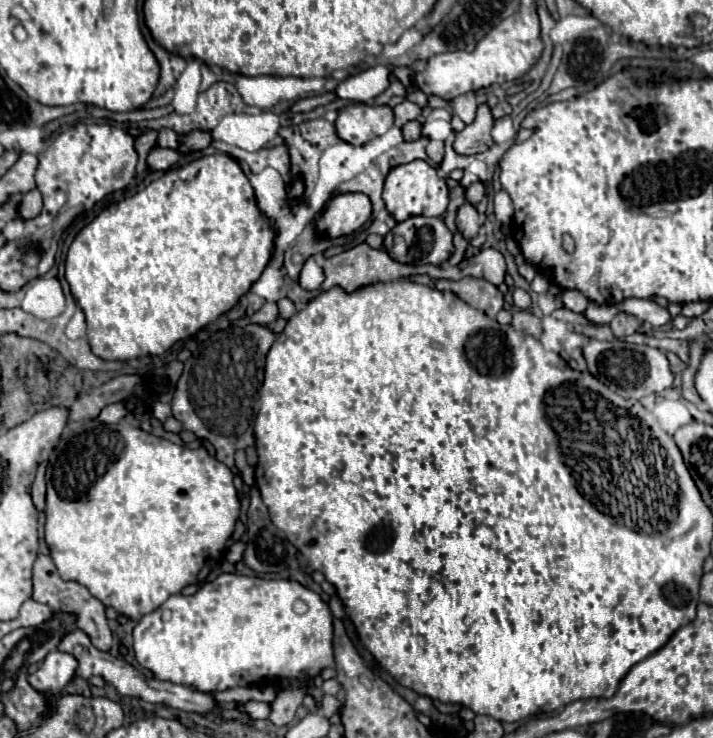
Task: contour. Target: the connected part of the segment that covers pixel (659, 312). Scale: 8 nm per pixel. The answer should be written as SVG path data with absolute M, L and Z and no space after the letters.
M625 300L617 308L629 316L639 318L641 322L649 322L653 328L659 328L669 322L669 312L653 300Z

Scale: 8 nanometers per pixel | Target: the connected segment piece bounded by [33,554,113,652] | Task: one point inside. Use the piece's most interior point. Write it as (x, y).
(49, 588)

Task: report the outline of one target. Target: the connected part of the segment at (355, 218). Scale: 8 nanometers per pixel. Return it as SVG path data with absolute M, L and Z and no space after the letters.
M345 194L345 196L335 196L327 204L327 210L319 216L317 226L327 236L335 238L351 234L353 230L361 228L369 216L371 216L371 204L367 196Z

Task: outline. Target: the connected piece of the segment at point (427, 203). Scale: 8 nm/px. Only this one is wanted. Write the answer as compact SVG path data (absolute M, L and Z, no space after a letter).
M413 160L409 164L391 168L389 176L385 178L383 200L389 214L397 222L407 220L409 216L443 216L449 204L449 190L445 178L439 178L433 166L429 166L425 160Z

